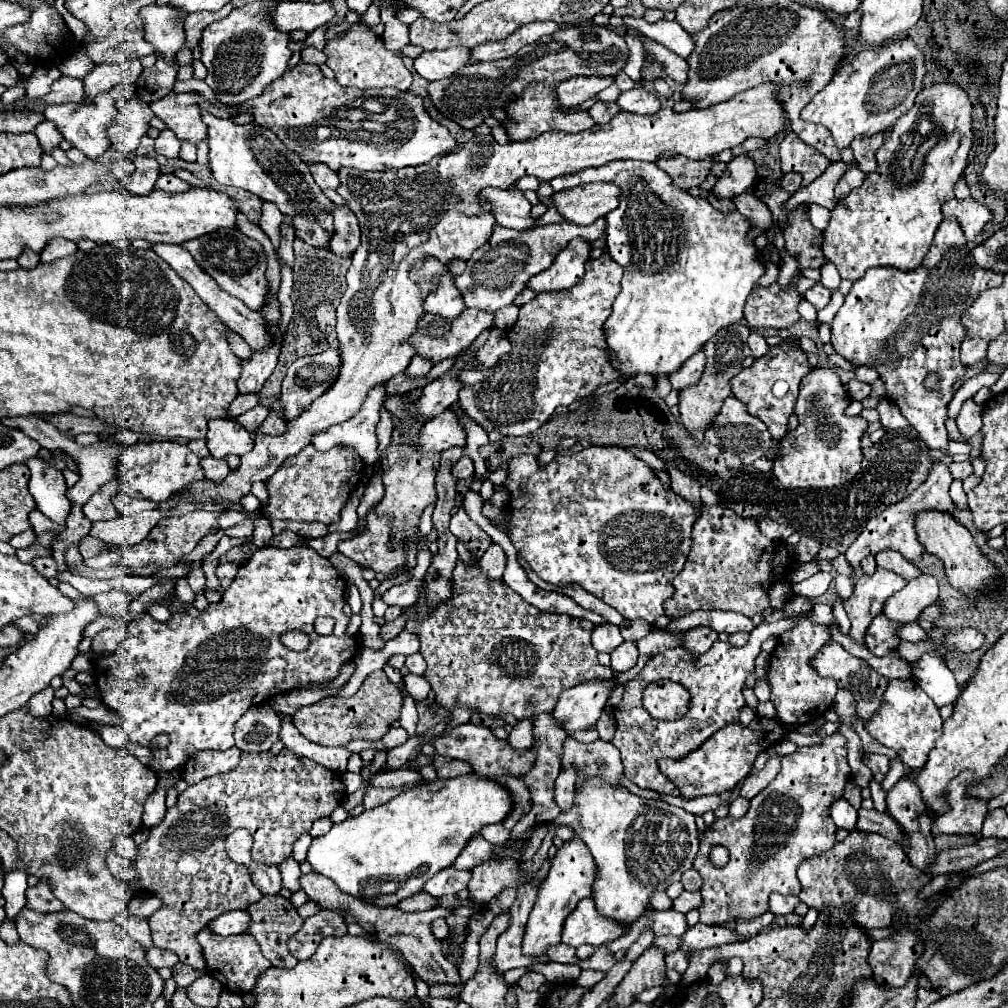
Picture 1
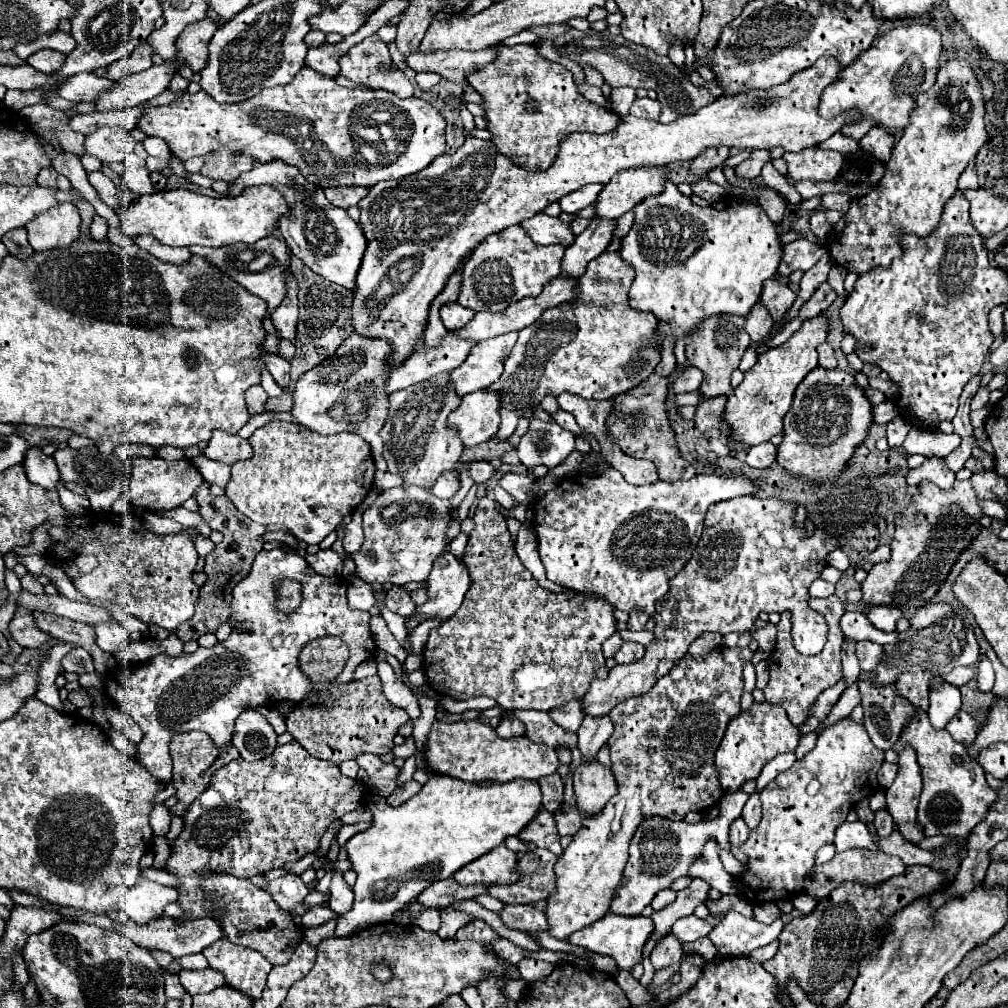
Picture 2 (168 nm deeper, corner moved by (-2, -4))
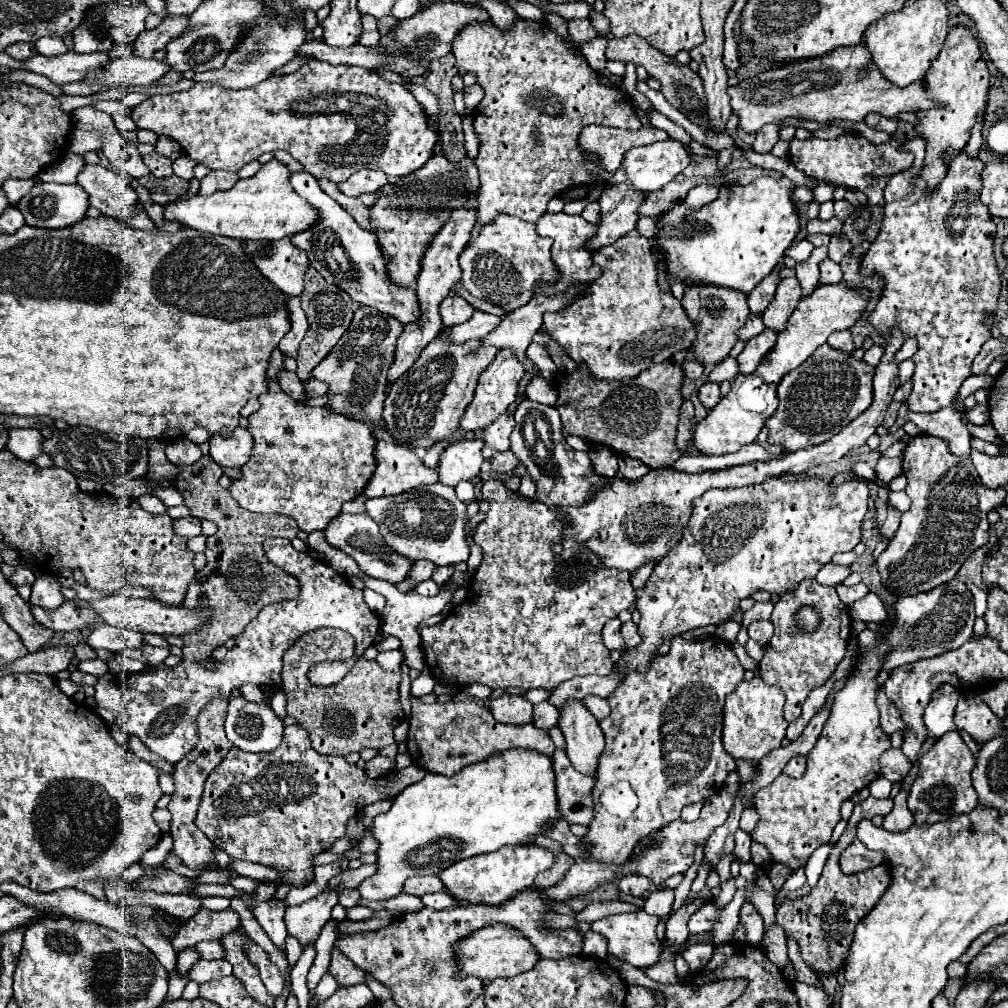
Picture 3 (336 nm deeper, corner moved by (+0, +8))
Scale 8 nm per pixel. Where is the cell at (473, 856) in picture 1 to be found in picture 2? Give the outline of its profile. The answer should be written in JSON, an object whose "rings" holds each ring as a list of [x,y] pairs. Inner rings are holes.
{"rings":[[[505,845],[495,847],[495,851],[489,851],[483,855],[483,859],[475,859],[475,863],[463,867],[463,871],[457,871],[453,877],[463,883],[511,883],[517,879],[517,853],[507,849]]]}

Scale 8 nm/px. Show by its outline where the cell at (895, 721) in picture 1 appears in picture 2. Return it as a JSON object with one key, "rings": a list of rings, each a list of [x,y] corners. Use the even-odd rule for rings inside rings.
{"rings":[[[917,711],[901,737],[897,739],[893,751],[901,751],[903,747],[911,747],[917,753],[917,763],[923,775],[923,791],[919,801],[919,823],[925,827],[925,835],[949,835],[949,837],[967,837],[973,827],[981,823],[989,811],[989,807],[997,799],[997,791],[987,785],[985,771],[977,761],[967,757],[967,751],[961,743],[957,743],[945,729],[939,731],[931,727],[927,711]],[[953,755],[961,755],[963,763],[953,763]]]}

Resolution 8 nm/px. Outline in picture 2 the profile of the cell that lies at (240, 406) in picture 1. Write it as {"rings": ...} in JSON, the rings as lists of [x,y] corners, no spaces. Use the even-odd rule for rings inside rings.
{"rings":[[[283,393],[281,397],[269,397],[265,403],[265,411],[291,411],[291,393]]]}

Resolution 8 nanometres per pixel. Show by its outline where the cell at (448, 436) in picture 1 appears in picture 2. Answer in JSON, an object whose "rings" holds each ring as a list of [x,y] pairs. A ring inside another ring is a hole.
{"rings":[[[475,391],[461,399],[461,405],[449,415],[449,427],[457,431],[465,447],[489,441],[499,429],[499,397],[495,393]]]}

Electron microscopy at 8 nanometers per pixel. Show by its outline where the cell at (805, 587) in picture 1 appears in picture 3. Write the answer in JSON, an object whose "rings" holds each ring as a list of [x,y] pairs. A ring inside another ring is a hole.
{"rings":[[[827,563],[825,567],[821,567],[821,571],[817,573],[817,581],[823,585],[839,585],[847,575],[851,575],[851,567],[843,567],[843,565],[835,565],[835,563]]]}

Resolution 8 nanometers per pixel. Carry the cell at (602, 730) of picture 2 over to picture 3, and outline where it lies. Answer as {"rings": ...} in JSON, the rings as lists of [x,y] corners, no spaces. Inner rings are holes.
{"rings":[[[589,695],[589,697],[585,697],[583,699],[583,703],[585,703],[585,707],[597,717],[597,719],[603,719],[603,717],[607,717],[609,715],[609,703],[607,703],[607,699],[601,699],[601,697],[595,697],[595,695]]]}

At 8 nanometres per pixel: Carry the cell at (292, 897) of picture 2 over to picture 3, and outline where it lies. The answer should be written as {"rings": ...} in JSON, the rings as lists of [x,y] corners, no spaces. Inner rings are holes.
{"rings":[[[229,877],[229,885],[233,885],[235,889],[239,889],[239,891],[245,891],[245,893],[253,893],[255,889],[257,889],[257,881],[253,881],[253,879],[247,879],[247,877]]]}

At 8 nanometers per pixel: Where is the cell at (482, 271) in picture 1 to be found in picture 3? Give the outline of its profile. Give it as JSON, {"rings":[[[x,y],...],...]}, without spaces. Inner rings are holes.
{"rings":[[[497,215],[497,219],[481,227],[477,239],[469,241],[461,251],[461,283],[473,297],[485,299],[505,311],[515,311],[533,297],[533,287],[547,285],[557,279],[557,267],[551,259],[551,245],[551,239],[537,235],[533,223],[513,215]]]}

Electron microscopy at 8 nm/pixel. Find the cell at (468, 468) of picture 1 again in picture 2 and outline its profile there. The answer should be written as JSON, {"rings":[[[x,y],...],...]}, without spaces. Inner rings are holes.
{"rings":[[[471,461],[467,465],[467,471],[469,471],[469,475],[471,475],[471,479],[475,483],[483,483],[483,481],[487,481],[495,473],[493,467],[487,461]]]}

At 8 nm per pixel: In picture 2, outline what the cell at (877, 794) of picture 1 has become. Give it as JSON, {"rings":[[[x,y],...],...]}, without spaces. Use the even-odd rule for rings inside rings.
{"rings":[[[887,811],[875,812],[873,823],[881,837],[888,837],[893,832],[893,819]]]}

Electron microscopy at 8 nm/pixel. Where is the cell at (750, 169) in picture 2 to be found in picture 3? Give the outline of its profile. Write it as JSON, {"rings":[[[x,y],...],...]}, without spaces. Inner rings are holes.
{"rings":[[[771,123],[769,127],[761,127],[761,131],[757,131],[753,149],[757,153],[769,153],[773,149],[773,145],[779,141],[779,129],[775,123]]]}

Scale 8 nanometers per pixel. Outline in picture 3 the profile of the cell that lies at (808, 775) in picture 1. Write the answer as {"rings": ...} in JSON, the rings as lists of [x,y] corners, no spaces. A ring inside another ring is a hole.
{"rings":[[[887,603],[885,607],[887,619],[877,631],[877,647],[861,649],[857,667],[849,675],[845,687],[835,695],[831,707],[833,711],[825,721],[819,741],[807,757],[805,775],[801,779],[779,775],[771,785],[759,789],[755,795],[757,813],[761,819],[751,837],[759,837],[759,843],[769,849],[773,861],[783,863],[791,869],[803,867],[817,847],[829,843],[833,827],[841,821],[841,803],[855,791],[869,787],[879,777],[879,757],[891,747],[891,737],[881,731],[879,711],[875,705],[877,691],[881,689],[875,679],[883,667],[885,655],[889,653],[889,643],[883,641],[883,637],[893,629],[897,621],[895,609]]]}

